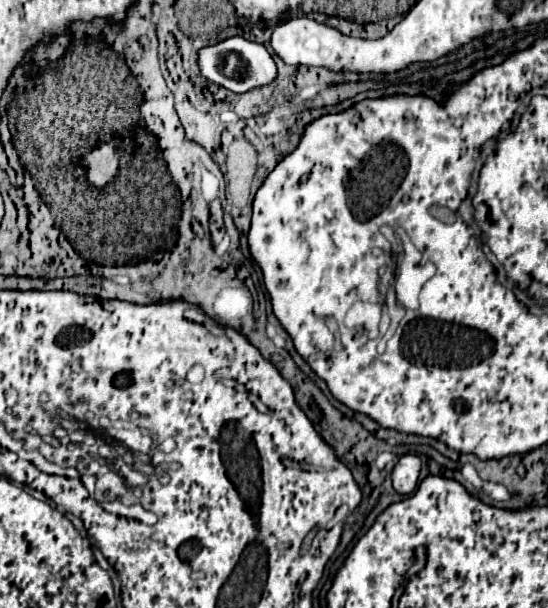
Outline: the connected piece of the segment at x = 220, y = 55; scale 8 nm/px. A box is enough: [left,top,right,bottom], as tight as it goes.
[198,35,276,93]

